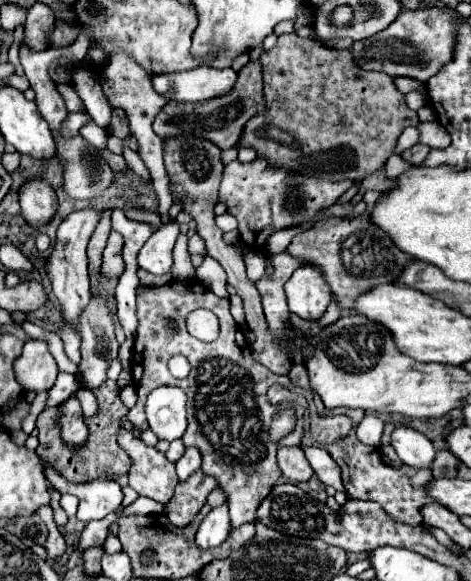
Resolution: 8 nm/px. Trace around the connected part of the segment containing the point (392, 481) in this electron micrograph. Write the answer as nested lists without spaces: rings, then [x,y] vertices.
[[[339,407],[334,409],[335,414],[343,414],[353,420],[353,430],[348,434],[349,437],[341,440],[339,444],[321,445],[323,449],[327,448],[333,456],[333,460],[339,464],[341,468],[341,476],[343,476],[343,486],[347,488],[347,492],[357,498],[357,500],[371,500],[383,506],[383,510],[397,522],[409,524],[409,526],[419,526],[423,524],[421,520],[421,508],[425,504],[431,504],[433,500],[429,500],[429,494],[425,492],[425,484],[429,484],[429,480],[433,480],[431,470],[427,468],[409,468],[409,466],[401,466],[401,468],[391,468],[381,460],[381,452],[379,448],[371,448],[365,446],[357,440],[355,436],[355,426],[361,422],[361,418],[365,416],[363,410],[349,409]]]

